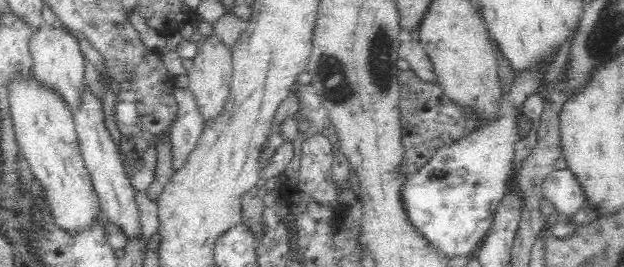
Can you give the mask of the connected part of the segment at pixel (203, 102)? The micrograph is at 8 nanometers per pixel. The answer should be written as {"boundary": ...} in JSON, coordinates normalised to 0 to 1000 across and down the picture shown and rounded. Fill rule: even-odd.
{"boundary":[[[340,112],[333,135],[322,135],[316,165],[311,236],[301,262],[303,330],[311,345],[324,438],[330,457],[337,438],[348,431],[365,360],[369,360],[369,311],[373,281],[372,184],[354,146],[346,112]]]}

